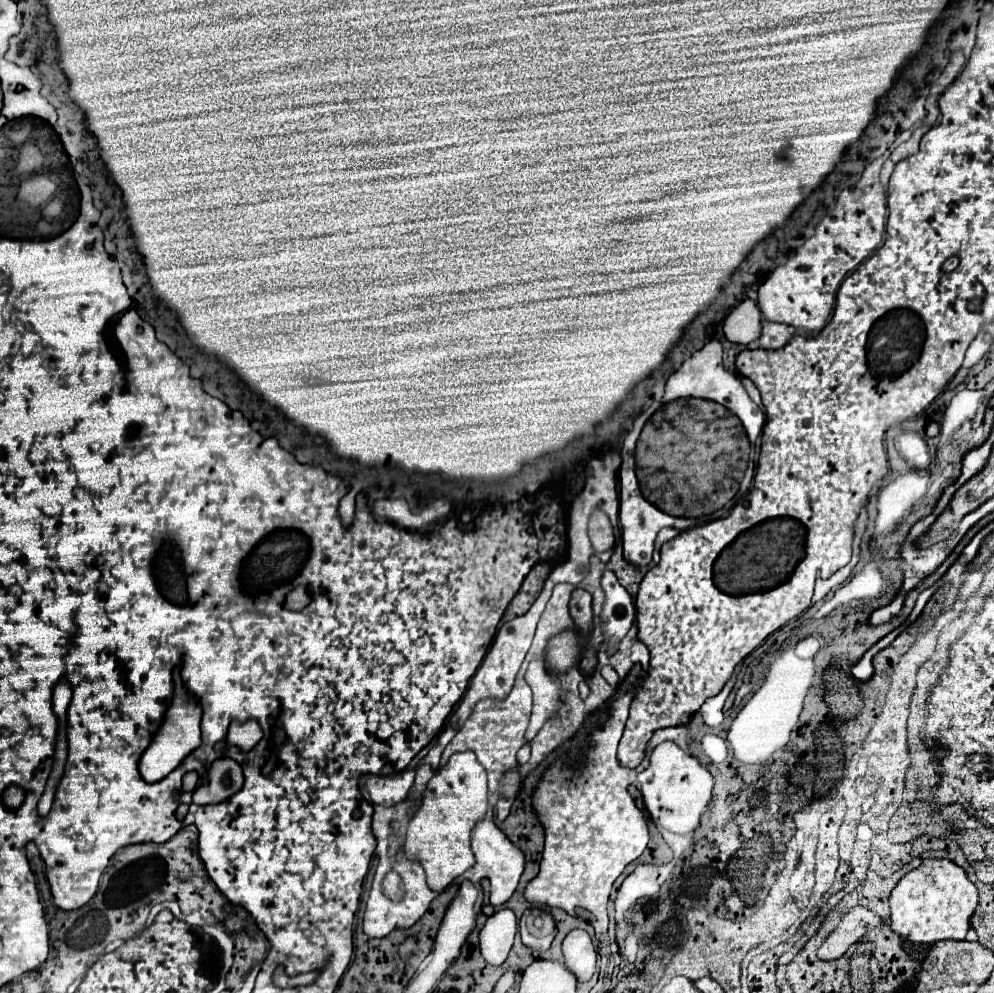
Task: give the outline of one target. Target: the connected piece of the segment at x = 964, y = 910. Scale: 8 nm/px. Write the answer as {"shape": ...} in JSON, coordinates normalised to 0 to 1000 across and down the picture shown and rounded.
{"shape":[[[929,866],[929,870],[916,876],[904,886],[894,902],[896,910],[896,937],[916,949],[939,951],[943,947],[971,947],[977,935],[975,926],[983,912],[983,894],[973,884],[969,874],[957,866]]]}

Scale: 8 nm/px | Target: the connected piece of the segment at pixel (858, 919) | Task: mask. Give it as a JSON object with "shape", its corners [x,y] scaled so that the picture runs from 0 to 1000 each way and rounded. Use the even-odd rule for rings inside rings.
{"shape":[[[860,912],[848,922],[844,933],[824,953],[822,963],[826,967],[842,967],[852,959],[852,955],[856,951],[866,947],[870,939],[874,939],[876,935],[882,935],[886,931],[888,928],[880,918],[876,918],[876,916],[868,914],[868,912]]]}

